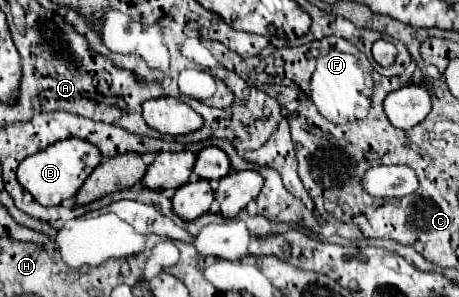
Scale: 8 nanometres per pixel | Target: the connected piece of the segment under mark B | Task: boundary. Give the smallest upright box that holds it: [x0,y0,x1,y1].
[18,138,102,206]

